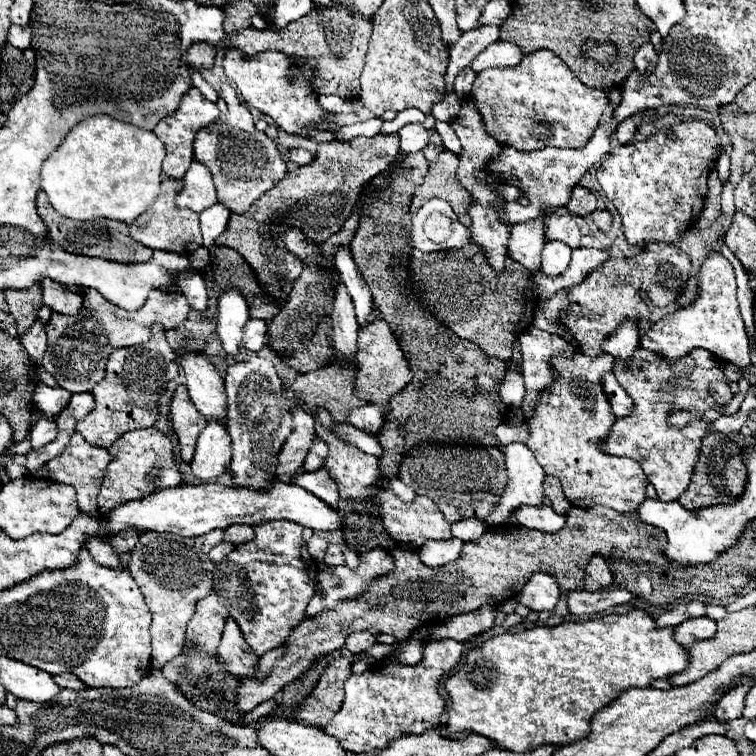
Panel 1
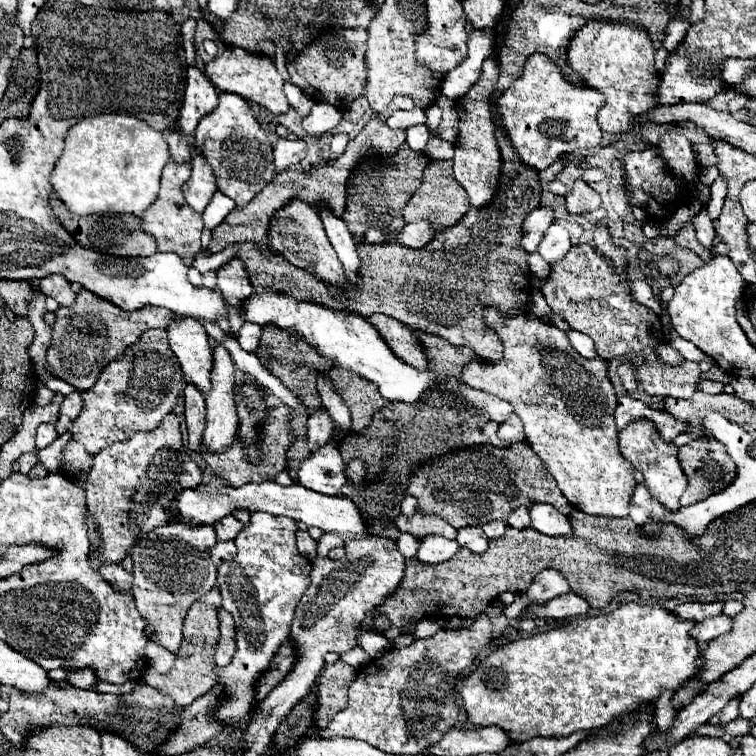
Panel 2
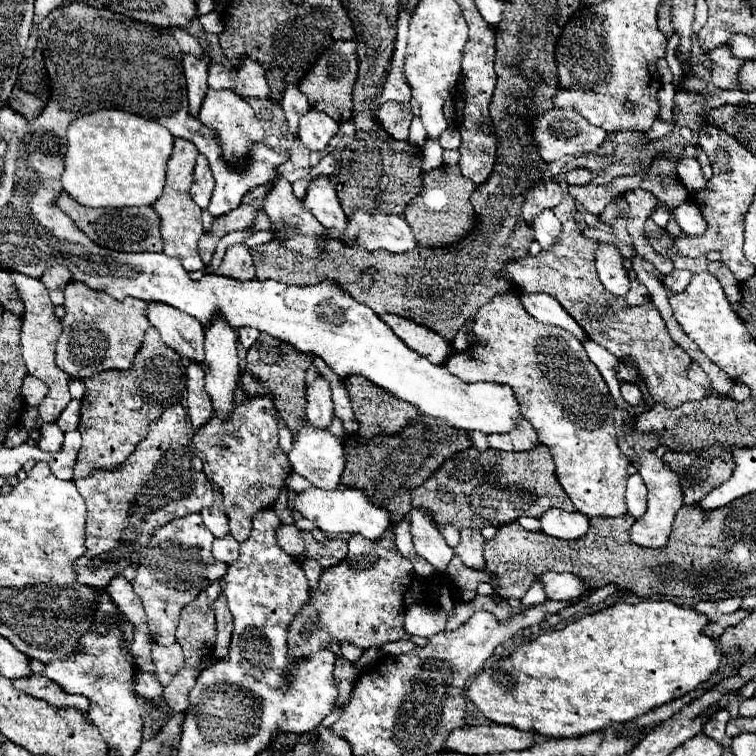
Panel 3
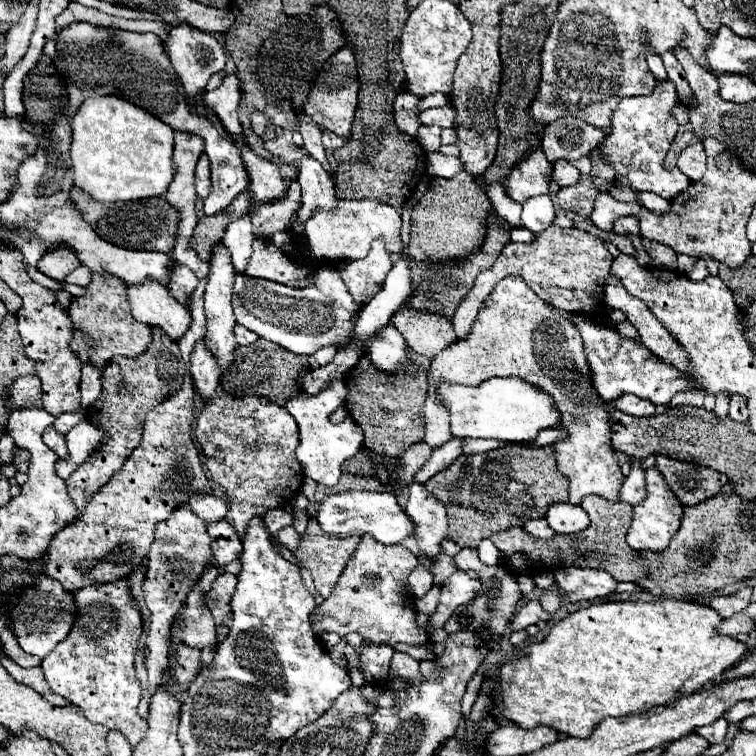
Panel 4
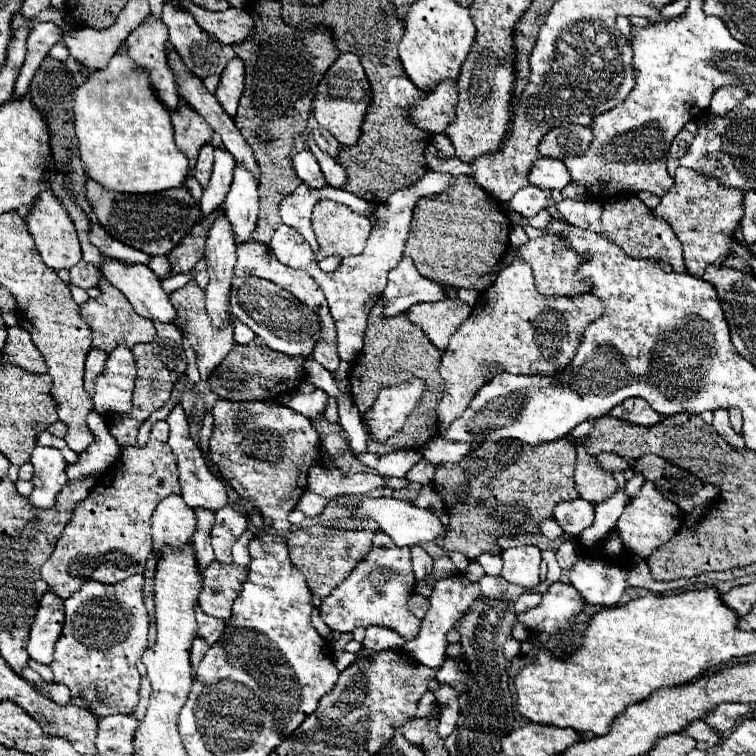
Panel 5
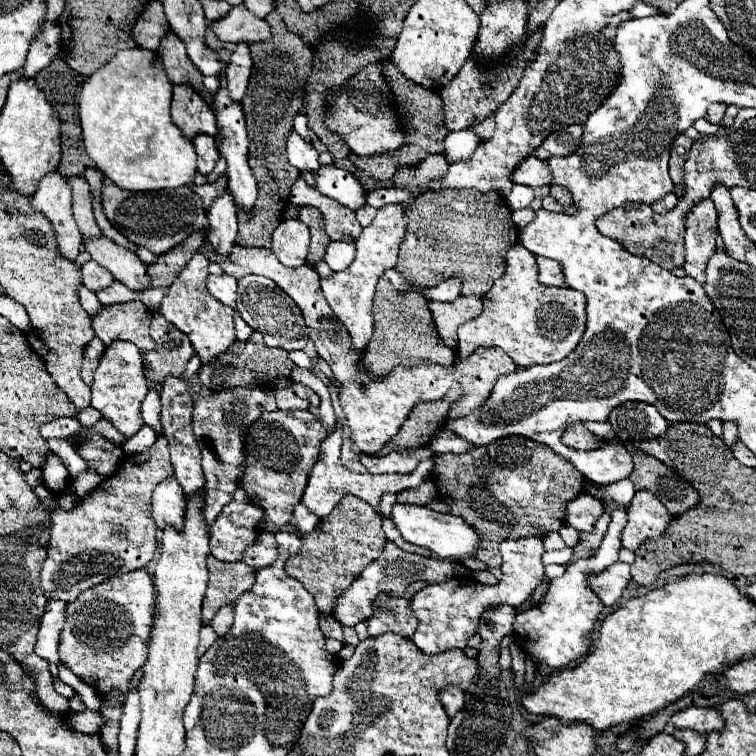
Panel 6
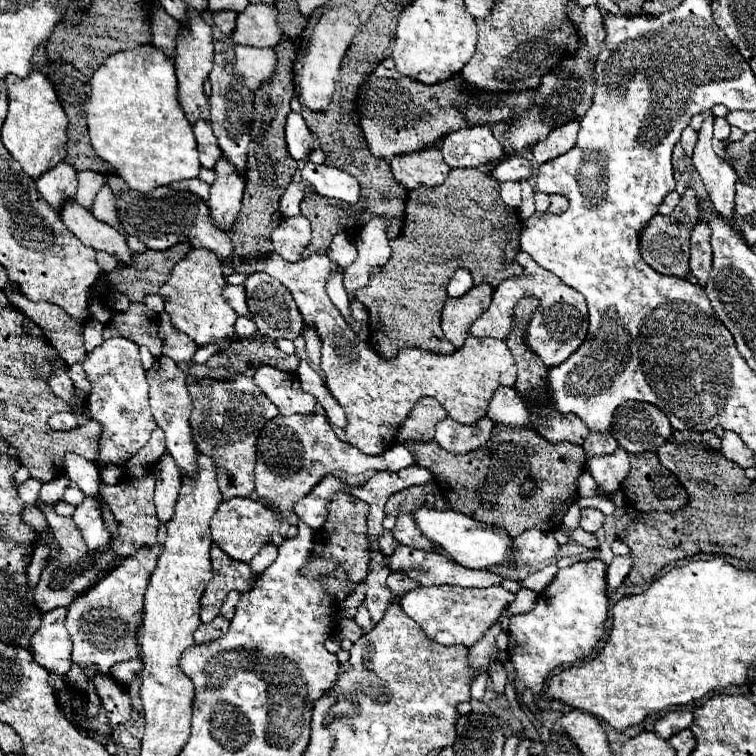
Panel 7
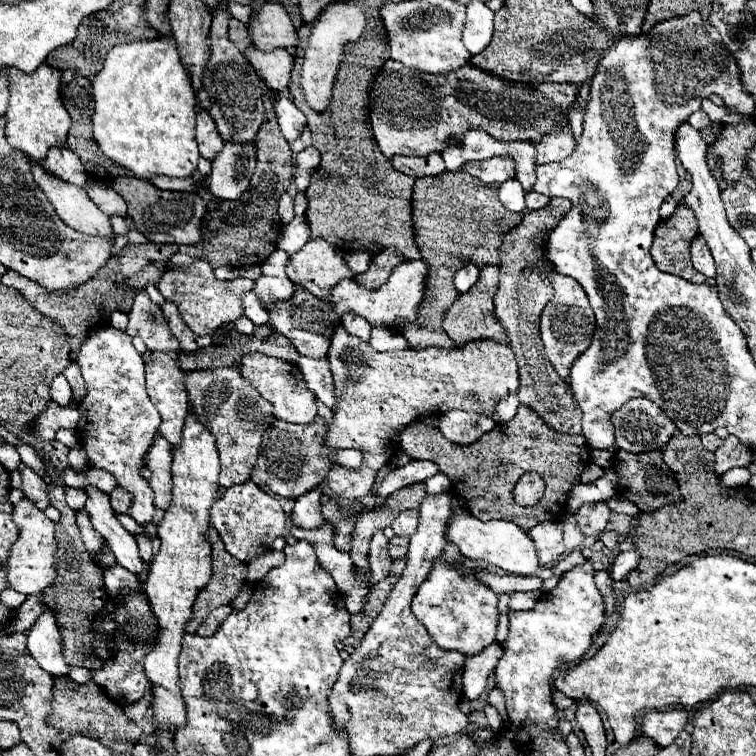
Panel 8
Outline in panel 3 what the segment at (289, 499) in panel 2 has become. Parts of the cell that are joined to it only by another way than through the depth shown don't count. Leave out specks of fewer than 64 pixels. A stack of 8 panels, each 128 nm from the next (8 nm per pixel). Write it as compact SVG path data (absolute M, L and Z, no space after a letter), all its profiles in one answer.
M310 488L306 492L298 492L296 498L288 500L292 510L300 510L304 518L312 520L326 534L362 534L370 540L380 540L388 530L392 530L390 512L382 506L370 502L364 490L360 488L338 488L338 490L320 490Z

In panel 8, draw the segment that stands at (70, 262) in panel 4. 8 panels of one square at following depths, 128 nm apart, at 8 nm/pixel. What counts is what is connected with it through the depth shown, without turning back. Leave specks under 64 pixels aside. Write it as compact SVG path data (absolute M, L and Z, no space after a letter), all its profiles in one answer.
M52 148L48 152L48 156L42 160L42 166L56 174L58 178L62 180L68 180L72 184L78 184L78 186L84 186L88 176L86 176L86 170L78 158L78 154L74 154L70 148Z

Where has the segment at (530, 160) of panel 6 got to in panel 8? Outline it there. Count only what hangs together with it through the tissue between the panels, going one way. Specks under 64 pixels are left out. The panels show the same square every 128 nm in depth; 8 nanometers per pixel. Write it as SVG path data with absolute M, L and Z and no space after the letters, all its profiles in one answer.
M494 156L482 162L466 162L462 166L462 170L466 170L468 174L476 176L478 180L492 184L492 182L504 182L514 178L514 160L508 156Z

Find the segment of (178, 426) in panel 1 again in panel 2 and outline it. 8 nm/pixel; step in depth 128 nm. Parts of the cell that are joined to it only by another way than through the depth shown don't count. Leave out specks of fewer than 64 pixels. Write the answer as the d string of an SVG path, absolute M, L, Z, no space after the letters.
M188 384L186 390L184 390L184 400L186 400L184 414L186 414L186 424L188 424L190 448L200 452L200 448L202 448L202 434L204 434L204 426L206 426L204 396L194 384Z

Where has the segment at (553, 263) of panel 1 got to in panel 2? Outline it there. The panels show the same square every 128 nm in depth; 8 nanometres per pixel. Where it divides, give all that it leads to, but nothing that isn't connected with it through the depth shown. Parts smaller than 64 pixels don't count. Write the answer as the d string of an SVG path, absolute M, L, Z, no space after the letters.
M554 222L542 236L542 242L538 244L538 252L540 256L552 264L552 262L558 262L560 258L564 258L564 254L570 250L570 236L568 236L568 230L560 224L560 222Z

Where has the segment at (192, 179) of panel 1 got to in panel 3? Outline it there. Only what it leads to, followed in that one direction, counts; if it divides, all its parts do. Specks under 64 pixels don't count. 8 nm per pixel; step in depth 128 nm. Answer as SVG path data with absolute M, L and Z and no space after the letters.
M198 154L196 166L194 166L194 182L192 182L192 188L190 188L192 200L200 208L206 208L208 202L210 202L210 196L212 196L212 188L214 188L214 178L212 178L208 160L206 160L206 156Z

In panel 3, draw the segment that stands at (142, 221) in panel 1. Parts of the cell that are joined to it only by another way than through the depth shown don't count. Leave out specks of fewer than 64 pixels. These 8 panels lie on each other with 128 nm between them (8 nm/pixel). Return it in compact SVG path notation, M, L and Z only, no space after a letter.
M176 138L174 140L174 152L168 160L168 172L166 172L166 186L164 194L154 202L154 210L162 218L162 238L164 238L164 254L178 258L180 264L192 272L192 270L204 270L204 262L198 254L198 238L204 232L202 220L200 220L200 208L190 198L190 186L192 186L192 170L196 162L198 150L192 142Z

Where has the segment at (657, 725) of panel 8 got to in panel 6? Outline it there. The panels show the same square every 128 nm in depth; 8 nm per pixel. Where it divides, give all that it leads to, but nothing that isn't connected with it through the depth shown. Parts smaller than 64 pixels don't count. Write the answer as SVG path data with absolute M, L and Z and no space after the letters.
M696 706L676 712L670 718L670 722L674 724L674 728L690 728L696 732L720 730L724 726L724 718L714 708L696 708Z

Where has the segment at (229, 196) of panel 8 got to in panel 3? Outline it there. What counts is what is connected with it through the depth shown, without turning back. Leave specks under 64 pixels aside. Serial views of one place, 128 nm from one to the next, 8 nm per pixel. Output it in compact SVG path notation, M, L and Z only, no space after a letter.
M214 318L210 322L210 326L204 328L206 332L206 340L204 340L204 364L206 364L206 392L212 398L212 408L216 412L216 416L226 418L230 414L230 410L234 408L234 390L238 384L238 376L240 376L240 368L238 368L238 354L236 354L236 342L238 342L238 334L236 330L226 322L226 318Z

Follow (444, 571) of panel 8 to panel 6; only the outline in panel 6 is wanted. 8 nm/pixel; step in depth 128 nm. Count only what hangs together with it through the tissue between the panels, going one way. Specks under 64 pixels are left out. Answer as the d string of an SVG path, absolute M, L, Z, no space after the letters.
M530 536L530 538L520 538L520 540L502 540L500 551L504 576L496 586L484 586L480 582L470 582L468 578L456 578L454 582L426 586L410 598L410 608L412 608L414 616L418 618L418 630L412 636L412 640L418 648L422 648L424 652L430 652L430 654L444 652L450 648L466 648L468 638L476 634L480 616L486 610L504 606L504 604L520 604L538 588L538 584L544 578L544 566L542 566L544 542L542 542L542 538Z

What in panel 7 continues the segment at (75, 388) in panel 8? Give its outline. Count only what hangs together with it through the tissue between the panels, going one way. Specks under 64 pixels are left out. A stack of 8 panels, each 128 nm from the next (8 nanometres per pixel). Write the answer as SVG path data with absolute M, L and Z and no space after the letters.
M74 364L74 366L70 366L70 368L68 368L68 374L70 374L72 384L74 384L78 390L82 390L82 392L88 394L90 384L88 384L88 380L86 380L86 374L84 374L84 370L82 370L82 364Z

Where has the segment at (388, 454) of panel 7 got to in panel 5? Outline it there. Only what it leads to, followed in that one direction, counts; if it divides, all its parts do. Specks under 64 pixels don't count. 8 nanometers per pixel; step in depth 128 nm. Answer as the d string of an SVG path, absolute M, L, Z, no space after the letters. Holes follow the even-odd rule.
M218 400L212 408L214 434L210 456L232 488L270 518L276 532L288 532L288 514L306 490L308 468L322 454L320 438L310 418L274 402L228 402ZM422 458L420 462L416 462L416 464L410 468L408 480L410 480L410 482L418 482L418 484L422 484L422 486L428 486L428 484L432 484L434 470L436 470L436 466L430 464L430 462L426 462L426 460Z

